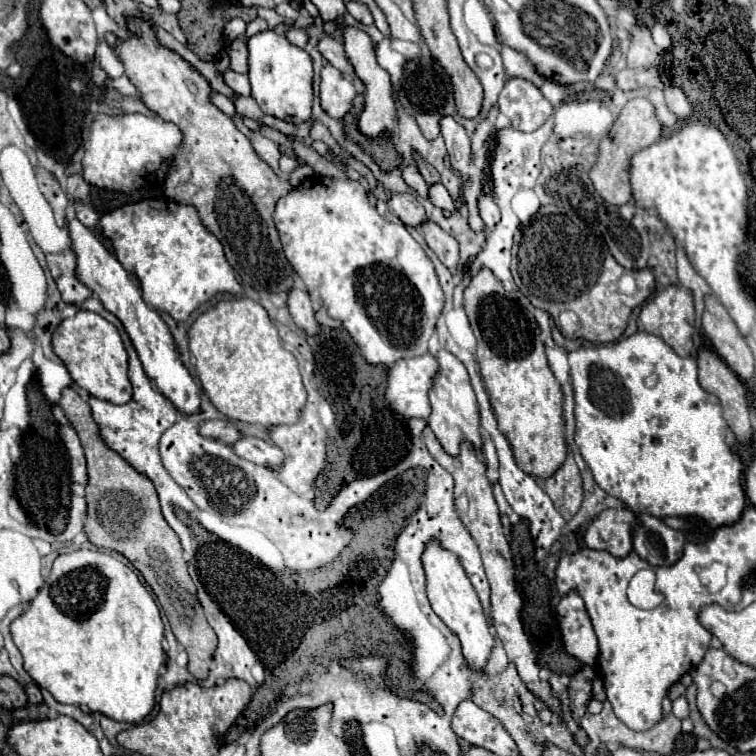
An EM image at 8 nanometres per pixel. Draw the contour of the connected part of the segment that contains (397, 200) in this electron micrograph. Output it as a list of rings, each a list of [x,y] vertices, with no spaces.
[[[391,193],[387,199],[387,205],[389,205],[389,211],[397,215],[405,225],[419,227],[427,219],[425,209],[411,193]]]

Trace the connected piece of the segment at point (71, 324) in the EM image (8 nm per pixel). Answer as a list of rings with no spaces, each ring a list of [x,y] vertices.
[[[79,309],[75,317],[63,319],[53,333],[53,351],[69,369],[71,379],[97,399],[111,403],[127,403],[131,399],[131,383],[127,379],[127,353],[117,329],[101,315]]]

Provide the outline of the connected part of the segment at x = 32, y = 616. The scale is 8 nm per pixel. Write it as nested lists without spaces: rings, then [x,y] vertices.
[[[79,549],[59,555],[45,585],[31,601],[29,609],[11,623],[11,635],[23,655],[25,671],[33,681],[47,689],[55,701],[85,707],[113,721],[137,723],[155,705],[159,669],[163,665],[163,623],[159,607],[139,581],[133,569],[97,549]]]

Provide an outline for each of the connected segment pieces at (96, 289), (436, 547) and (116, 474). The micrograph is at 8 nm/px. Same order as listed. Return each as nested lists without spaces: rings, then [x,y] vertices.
[[[77,217],[69,219],[67,227],[69,227],[69,239],[73,239],[73,251],[77,257],[75,277],[79,279],[79,283],[91,289],[93,295],[99,297],[103,307],[123,323],[143,363],[145,373],[157,385],[157,389],[177,407],[177,411],[185,415],[197,413],[199,411],[199,385],[191,379],[189,371],[183,367],[177,355],[177,347],[171,341],[171,333],[167,325],[163,323],[163,319],[159,317],[159,313],[153,307],[145,305],[145,301],[141,299],[139,279],[131,271],[127,271],[117,261],[117,257],[101,243],[101,239],[89,227],[85,227]]]
[[[431,539],[421,555],[425,577],[427,577],[427,597],[437,613],[437,617],[459,637],[461,641],[461,653],[465,659],[465,665],[469,669],[483,669],[487,667],[493,649],[497,647],[497,637],[487,621],[487,615],[481,607],[481,601],[477,597],[477,591],[473,591],[473,585],[469,583],[469,577],[465,575],[463,563],[457,559],[455,553],[445,549],[439,539]]]
[[[65,387],[59,399],[59,407],[65,411],[73,429],[77,431],[85,459],[89,483],[85,485],[87,515],[85,515],[85,533],[95,547],[113,549],[125,555],[135,569],[145,577],[147,585],[157,595],[177,641],[185,647],[189,655],[189,673],[197,679],[205,679],[209,673],[209,661],[217,647],[217,635],[209,627],[203,609],[197,601],[197,591],[187,573],[187,563],[183,559],[181,543],[175,531],[167,525],[161,515],[159,499],[153,483],[137,473],[129,463],[125,463],[115,451],[111,451],[99,437],[99,427],[91,417],[87,401],[83,401],[71,387]]]

